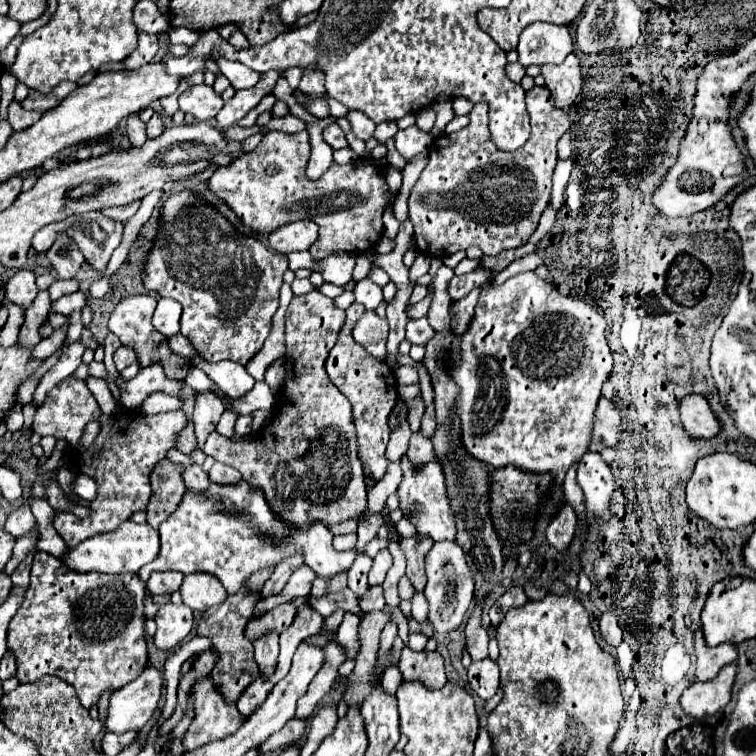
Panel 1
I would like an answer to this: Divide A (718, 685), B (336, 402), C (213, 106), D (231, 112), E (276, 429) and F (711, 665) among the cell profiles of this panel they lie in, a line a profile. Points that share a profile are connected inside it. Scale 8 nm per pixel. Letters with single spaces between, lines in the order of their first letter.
A
B E
C
D
F

